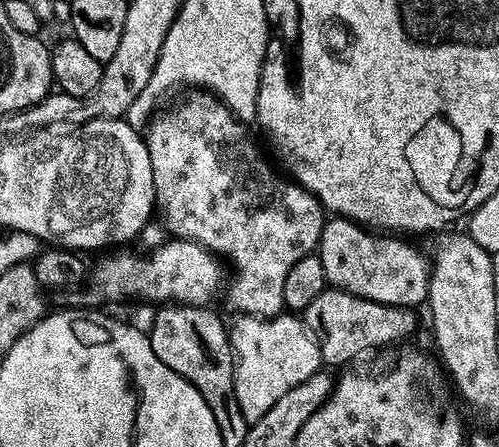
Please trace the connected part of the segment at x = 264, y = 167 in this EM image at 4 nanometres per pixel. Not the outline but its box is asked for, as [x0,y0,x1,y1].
[144,89,327,319]

